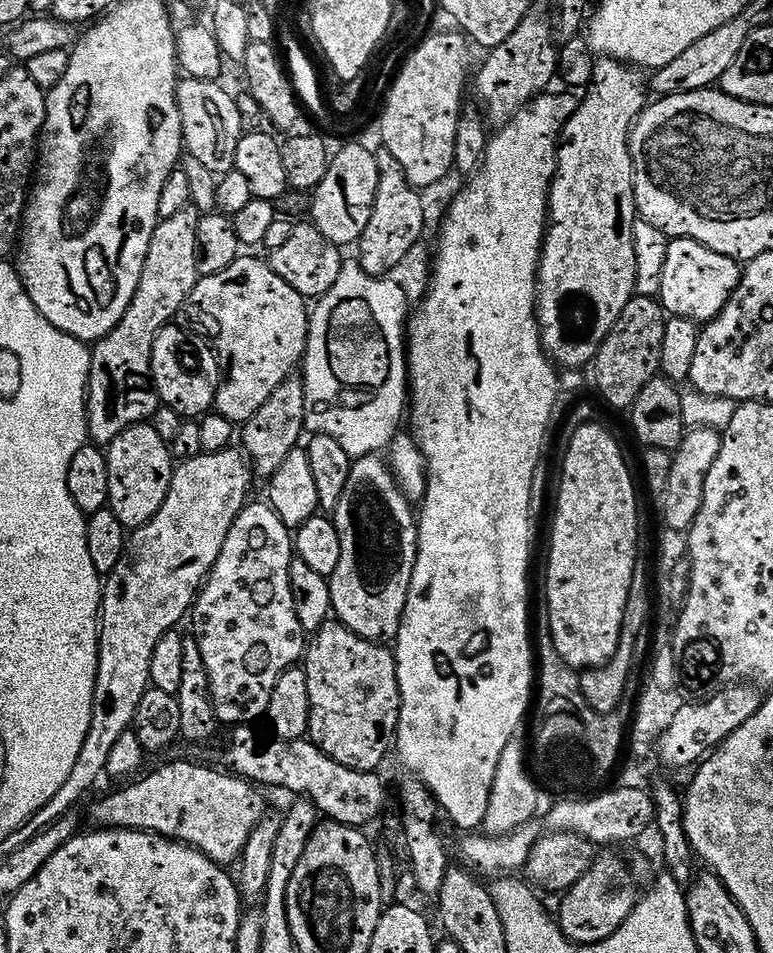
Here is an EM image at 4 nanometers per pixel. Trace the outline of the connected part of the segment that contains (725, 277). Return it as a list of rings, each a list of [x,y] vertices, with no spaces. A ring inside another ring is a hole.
[[[673,237],[667,241],[667,244],[662,262],[661,307],[671,317],[682,317],[703,326],[721,312],[728,297],[740,287],[743,269],[739,261],[702,246],[696,239]],[[695,265],[697,277],[681,276]],[[699,279],[704,279],[706,282],[700,282]],[[716,285],[719,288],[718,292],[708,292]]]

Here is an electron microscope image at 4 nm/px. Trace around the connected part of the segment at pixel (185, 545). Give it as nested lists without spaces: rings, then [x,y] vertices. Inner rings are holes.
[[[276,394],[272,396],[248,420],[247,427],[253,428],[253,432],[244,449],[227,446],[219,452],[199,454],[181,468],[179,465],[172,473],[162,510],[133,535],[136,536],[133,540],[131,537],[132,569],[128,572],[128,581],[112,616],[105,615],[102,620],[100,677],[95,680],[91,732],[66,785],[38,815],[21,827],[23,832],[32,828],[32,835],[37,839],[44,828],[66,815],[97,782],[116,742],[133,727],[141,699],[150,688],[154,650],[160,639],[173,631],[184,615],[189,615],[202,581],[211,572],[214,562],[218,562],[226,534],[240,513],[241,501],[232,499],[251,486],[256,464],[262,463],[264,456],[283,457],[301,443],[304,405],[280,398]]]

